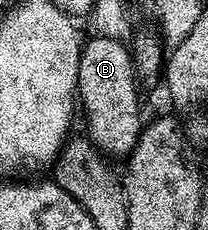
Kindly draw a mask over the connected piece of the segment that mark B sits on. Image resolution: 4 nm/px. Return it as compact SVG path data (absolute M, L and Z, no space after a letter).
M103 34L85 39L84 49L80 55L80 65L78 66L78 100L82 105L82 112L88 115L87 139L91 140L105 157L112 156L127 157L134 150L142 131L140 124L140 92L136 89L138 77L136 75L136 65L132 62L132 53L127 43L116 40L115 35Z

